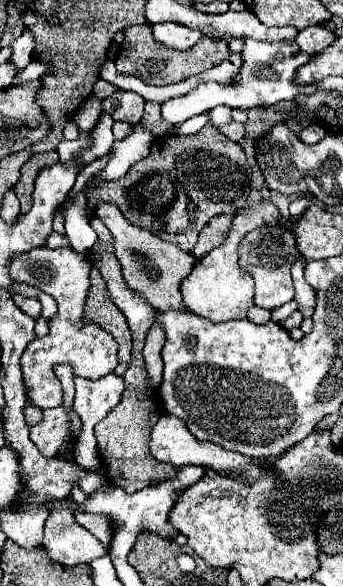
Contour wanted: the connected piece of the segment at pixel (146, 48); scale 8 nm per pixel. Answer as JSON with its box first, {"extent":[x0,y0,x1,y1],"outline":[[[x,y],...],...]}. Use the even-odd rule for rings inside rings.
{"extent":[116,24,230,84],"outline":[[[142,24],[142,26],[130,26],[124,30],[124,42],[120,46],[118,58],[116,58],[116,68],[122,74],[130,74],[140,78],[146,84],[172,84],[172,82],[180,82],[188,76],[194,76],[198,72],[204,72],[212,66],[216,66],[218,62],[226,60],[230,56],[228,44],[226,40],[220,38],[202,38],[198,44],[194,44],[188,50],[172,50],[172,48],[164,48],[160,46],[160,42],[154,40],[152,36],[152,26],[150,24]]]}

